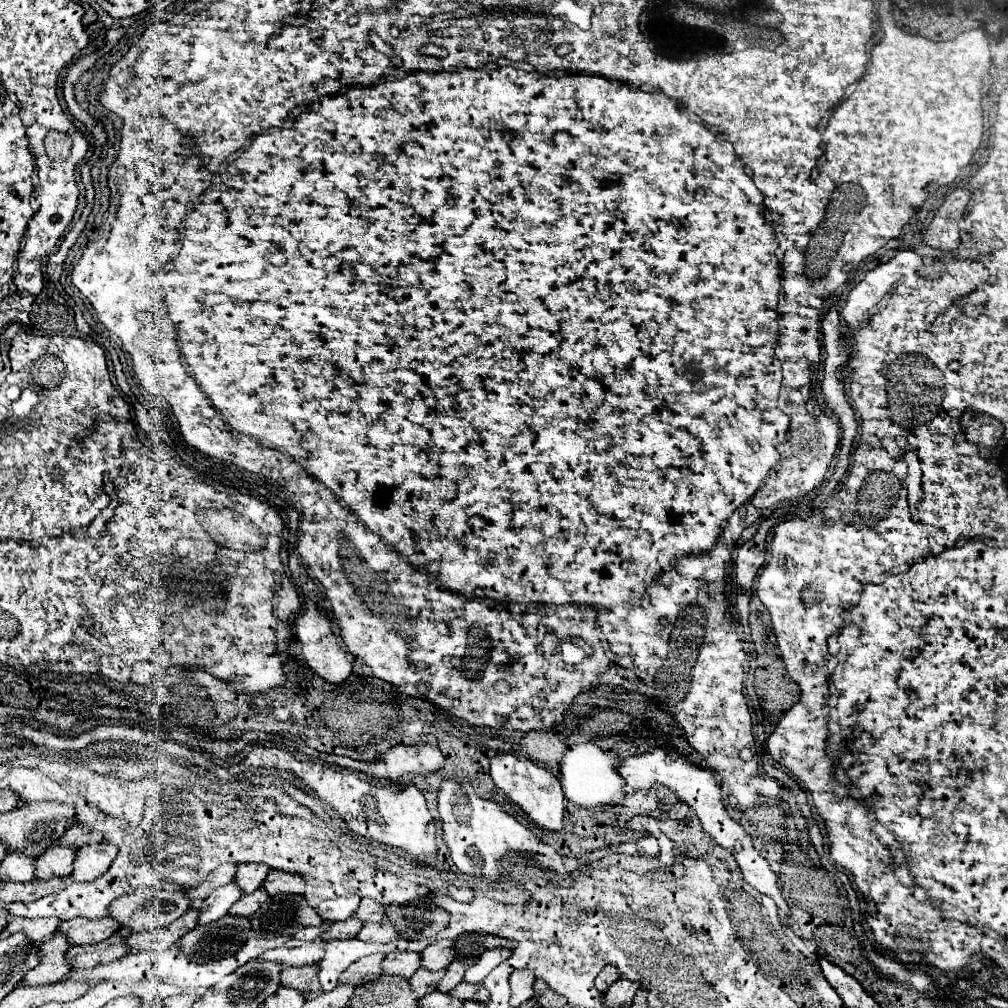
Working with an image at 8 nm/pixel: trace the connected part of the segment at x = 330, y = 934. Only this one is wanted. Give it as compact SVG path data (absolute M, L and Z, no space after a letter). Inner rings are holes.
M351 916L345 922L333 922L319 938L325 940L325 942L329 942L329 940L349 940L349 938L357 936L361 926L363 926L363 922L359 918L355 918L355 916Z

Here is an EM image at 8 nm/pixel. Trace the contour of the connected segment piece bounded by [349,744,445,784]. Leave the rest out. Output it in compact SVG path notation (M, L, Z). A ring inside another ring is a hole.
M429 744L419 746L395 746L391 748L381 762L363 764L363 762L349 762L351 768L357 768L365 776L373 780L389 780L399 784L405 774L433 774L443 770L445 756L439 748ZM375 766L375 768L373 768Z

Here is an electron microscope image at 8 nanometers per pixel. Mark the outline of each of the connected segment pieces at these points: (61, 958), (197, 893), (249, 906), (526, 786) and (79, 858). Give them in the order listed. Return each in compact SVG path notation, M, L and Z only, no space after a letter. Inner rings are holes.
M53 934L49 940L45 940L39 946L39 964L29 970L21 984L25 986L41 986L41 984L55 984L63 976L69 974L69 964L65 960L65 954L69 950L69 942L61 934Z
M223 864L223 866L215 868L199 888L187 890L185 894L189 894L189 898L191 898L193 902L199 902L199 900L207 898L215 888L229 884L229 882L233 880L233 872L235 872L235 870L237 870L237 866L235 866L235 864Z
M263 888L255 890L253 894L245 894L241 896L229 910L229 914L235 914L235 916L251 916L263 902L267 900L267 892Z
M511 752L511 754L495 756L491 760L491 778L523 812L527 812L533 818L537 826L551 832L557 832L563 828L563 814L565 814L563 790L559 780L551 772L535 766L525 756Z
M107 842L89 844L85 848L79 848L77 854L75 854L71 878L75 882L93 882L93 880L97 880L99 876L103 876L107 872L107 868L115 860L117 852L119 852L117 846L107 844Z

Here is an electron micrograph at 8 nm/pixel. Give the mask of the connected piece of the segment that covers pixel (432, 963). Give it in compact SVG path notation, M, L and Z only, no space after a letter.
M439 940L439 942L429 944L421 952L421 966L429 968L431 972L437 972L437 970L447 968L453 962L453 958L455 958L453 944L449 940Z

